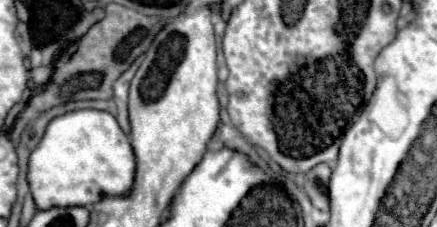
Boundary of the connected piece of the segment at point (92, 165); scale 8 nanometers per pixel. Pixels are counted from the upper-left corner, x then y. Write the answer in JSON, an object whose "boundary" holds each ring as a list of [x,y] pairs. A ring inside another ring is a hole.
{"boundary":[[[76,109],[54,117],[28,159],[28,185],[38,209],[90,207],[100,195],[126,195],[134,179],[128,137],[106,111]]]}

